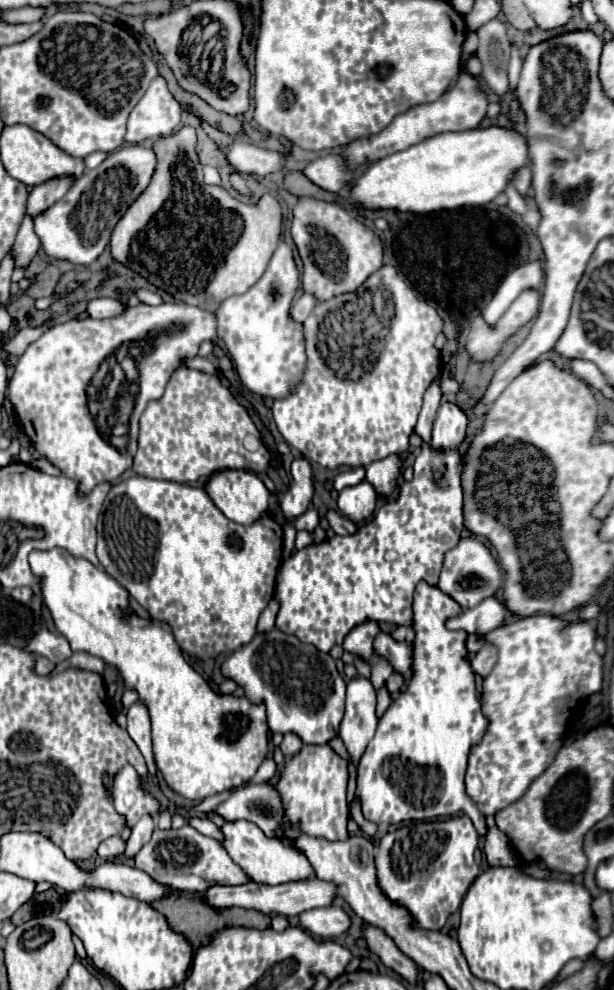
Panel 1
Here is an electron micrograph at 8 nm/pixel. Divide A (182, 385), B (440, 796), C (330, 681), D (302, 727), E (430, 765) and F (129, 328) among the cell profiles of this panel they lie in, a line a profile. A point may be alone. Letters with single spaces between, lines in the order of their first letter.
A
B E
C D
F

